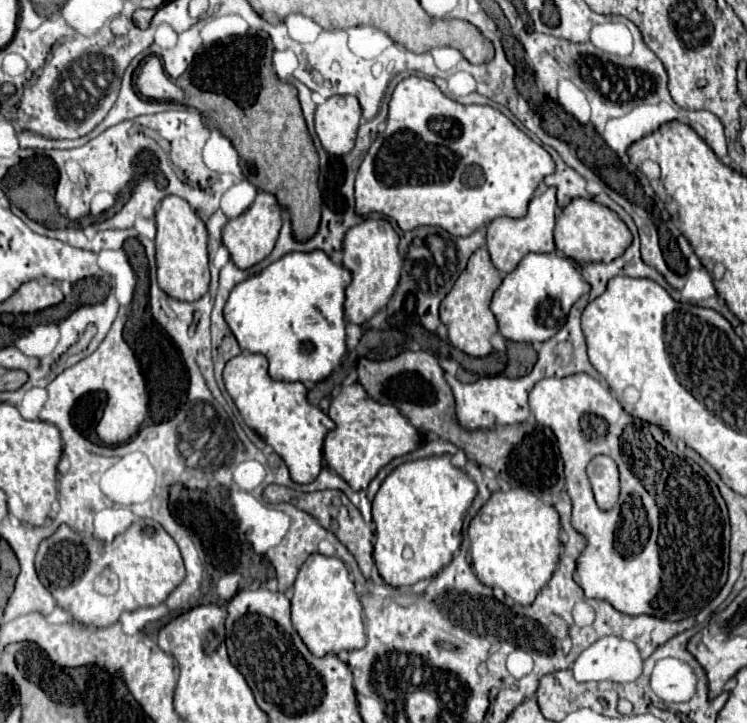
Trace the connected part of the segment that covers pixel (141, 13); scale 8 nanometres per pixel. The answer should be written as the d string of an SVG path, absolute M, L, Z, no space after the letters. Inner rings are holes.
M136 10L136 12L134 12L134 22L136 22L136 26L142 28L142 30L148 28L154 14L156 14L156 10Z

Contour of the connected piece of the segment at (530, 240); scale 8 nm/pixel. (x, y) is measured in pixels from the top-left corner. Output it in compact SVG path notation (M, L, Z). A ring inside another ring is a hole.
M548 188L544 194L534 196L524 218L518 218L518 220L496 218L488 226L488 234L486 234L492 264L502 274L508 274L530 252L554 252L556 250L556 246L554 246L554 218L556 218L556 188Z

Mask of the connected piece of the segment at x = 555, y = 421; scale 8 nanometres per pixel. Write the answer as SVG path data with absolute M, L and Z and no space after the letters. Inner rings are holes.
M588 374L540 380L528 396L528 406L536 422L550 428L558 440L560 456L564 460L566 494L572 500L570 524L586 538L586 548L582 550L574 572L574 580L584 590L586 598L606 600L618 612L628 616L646 614L672 622L696 616L710 600L716 598L720 588L726 584L730 544L730 522L726 504L704 470L696 462L688 462L676 450L672 452L672 448L662 446L654 438L650 424L626 414L614 394L602 382L594 380ZM598 454L610 456L620 468L622 510L596 510L592 488L586 476L586 464ZM658 496L662 496L662 510L656 504ZM666 506L672 506L672 526L660 526L660 516L664 514Z

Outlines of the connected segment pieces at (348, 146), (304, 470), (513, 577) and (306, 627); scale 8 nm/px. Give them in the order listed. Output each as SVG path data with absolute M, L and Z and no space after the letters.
M332 96L316 108L316 134L332 156L344 156L354 148L360 124L360 104L354 96Z
M238 354L226 362L224 384L242 420L284 460L296 484L310 484L322 468L324 436L334 422L316 406L308 404L302 382L278 382L268 376L268 360L262 354Z
M512 488L508 492L498 490L478 510L478 514L472 518L472 522L468 526L472 570L482 584L486 584L490 588L502 588L502 592L506 596L510 596L514 602L528 606L534 602L536 594L552 578L552 572L558 566L558 560L560 560L558 532L560 532L560 518L556 516L556 510L550 504L544 504L534 494L530 494L528 490L522 490L522 488Z
M318 552L308 556L294 582L292 626L314 656L364 648L366 634L362 622L362 606L342 560L334 556L322 556Z

